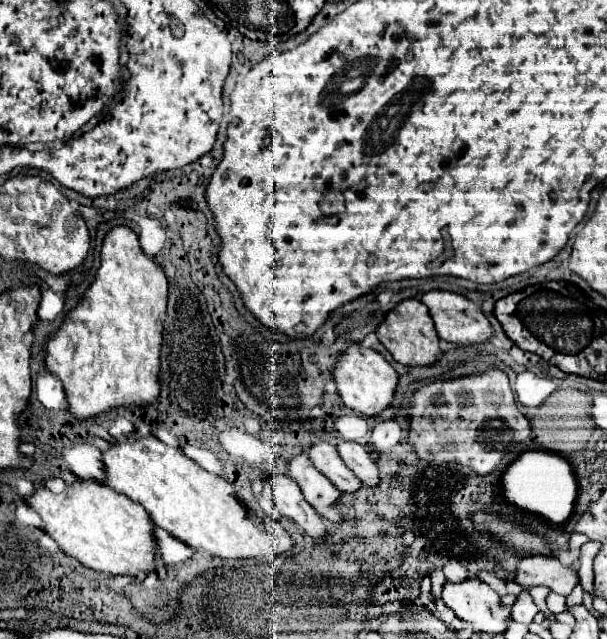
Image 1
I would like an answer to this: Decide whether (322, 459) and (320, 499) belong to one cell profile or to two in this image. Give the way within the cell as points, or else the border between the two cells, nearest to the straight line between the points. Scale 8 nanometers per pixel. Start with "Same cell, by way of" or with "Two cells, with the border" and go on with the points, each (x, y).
Two cells, with the border (306, 452), (312, 464), (341, 493)

